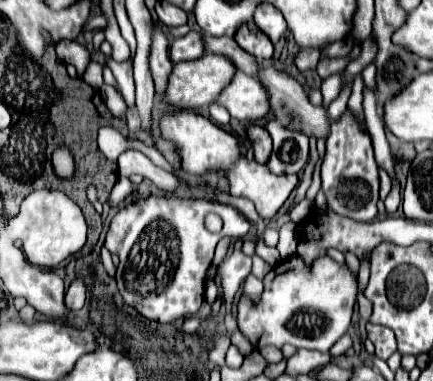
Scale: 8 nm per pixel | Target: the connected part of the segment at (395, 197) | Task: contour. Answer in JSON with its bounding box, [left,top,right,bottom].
[384,180,401,214]

